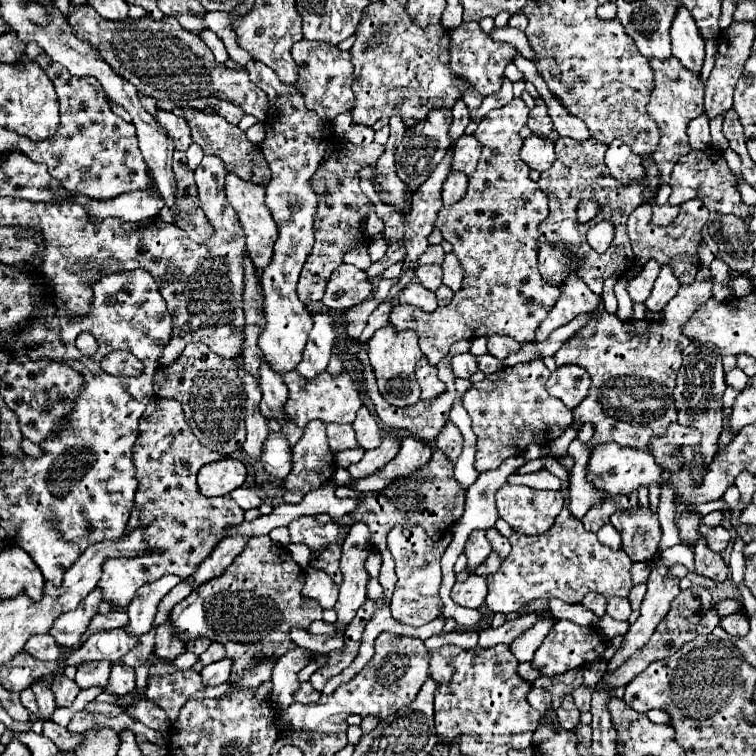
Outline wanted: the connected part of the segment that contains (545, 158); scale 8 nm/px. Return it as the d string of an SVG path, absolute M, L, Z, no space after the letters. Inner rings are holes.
M534 133L524 139L524 147L522 147L520 155L530 169L536 169L540 173L550 169L554 159L556 159L554 143L546 137L540 137L540 135L534 135Z

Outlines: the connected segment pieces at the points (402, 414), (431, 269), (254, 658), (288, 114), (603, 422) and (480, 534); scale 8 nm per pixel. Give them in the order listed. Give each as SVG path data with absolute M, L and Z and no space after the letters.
M458 341L458 343L454 343L454 347L450 349L450 353L442 359L437 365L438 376L440 376L440 380L446 383L447 389L442 393L442 395L438 395L438 397L434 397L434 399L428 399L428 401L418 401L418 403L414 403L414 405L406 405L406 407L394 407L394 405L390 405L388 401L384 401L384 397L380 395L380 391L378 391L378 387L376 387L376 383L374 383L374 373L372 373L372 367L368 365L368 357L366 357L366 351L362 349L362 347L358 347L358 345L352 345L352 343L348 343L348 347L350 347L350 351L364 363L364 375L366 375L366 385L368 385L368 395L372 397L372 403L374 403L374 407L376 407L376 413L378 413L378 417L386 423L386 427L392 427L392 429L406 429L410 435L414 435L414 437L418 437L420 441L424 441L424 443L432 443L434 439L436 439L436 435L442 431L442 427L446 425L446 421L448 421L448 413L450 413L450 409L452 409L452 403L454 403L454 399L456 399L456 391L454 391L454 371L452 371L452 367L450 367L450 361L452 361L452 357L454 355L458 355L458 353L466 353L468 349L470 349L470 341Z
M420 265L416 269L416 279L430 291L436 291L442 285L442 269L440 265Z
M268 535L250 537L244 551L232 565L216 579L192 591L170 611L170 625L180 641L208 637L226 647L228 657L234 661L230 685L240 689L254 689L270 681L274 661L280 659L296 643L290 639L292 629L308 629L312 621L322 619L318 601L302 595L304 573L298 563L290 559L284 545L270 541Z
M250 61L246 65L250 81L256 83L270 101L266 119L266 139L262 141L262 153L272 169L272 179L266 185L266 207L270 209L276 225L278 239L274 245L274 257L266 269L262 269L262 289L264 289L264 319L266 325L258 337L258 347L264 359L274 367L274 371L290 371L300 359L312 329L312 317L304 303L296 295L298 275L306 263L314 245L314 215L316 215L316 195L310 187L310 175L318 169L322 155L328 149L332 137L330 123L318 119L314 111L306 109L302 95L294 85L282 85L278 75L260 61Z
M714 279L682 285L678 295L664 307L664 317L660 321L620 321L616 315L604 313L604 303L600 303L598 309L591 312L594 323L582 327L574 339L558 349L554 355L556 365L580 365L592 377L588 397L572 411L576 425L590 423L594 427L594 435L586 443L590 451L610 441L622 447L648 451L652 439L664 435L668 425L676 421L678 413L672 391L676 385L676 371L682 365L682 351L690 343L682 329L698 307L712 297L712 285Z
M478 529L478 531L472 531L468 541L466 541L466 549L464 549L466 557L468 557L468 567L466 571L468 573L474 573L474 569L484 563L484 559L492 553L492 547L490 547L490 541L486 539L484 531Z

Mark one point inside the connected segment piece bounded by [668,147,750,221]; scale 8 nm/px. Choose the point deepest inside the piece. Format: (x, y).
(705, 175)

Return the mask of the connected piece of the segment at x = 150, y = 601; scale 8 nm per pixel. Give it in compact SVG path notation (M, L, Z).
M162 575L160 579L142 585L134 599L130 601L130 605L126 607L126 613L130 617L130 623L126 625L126 631L132 631L132 635L144 635L150 631L154 615L156 615L156 607L158 601L174 587L182 581L182 577L178 575Z

